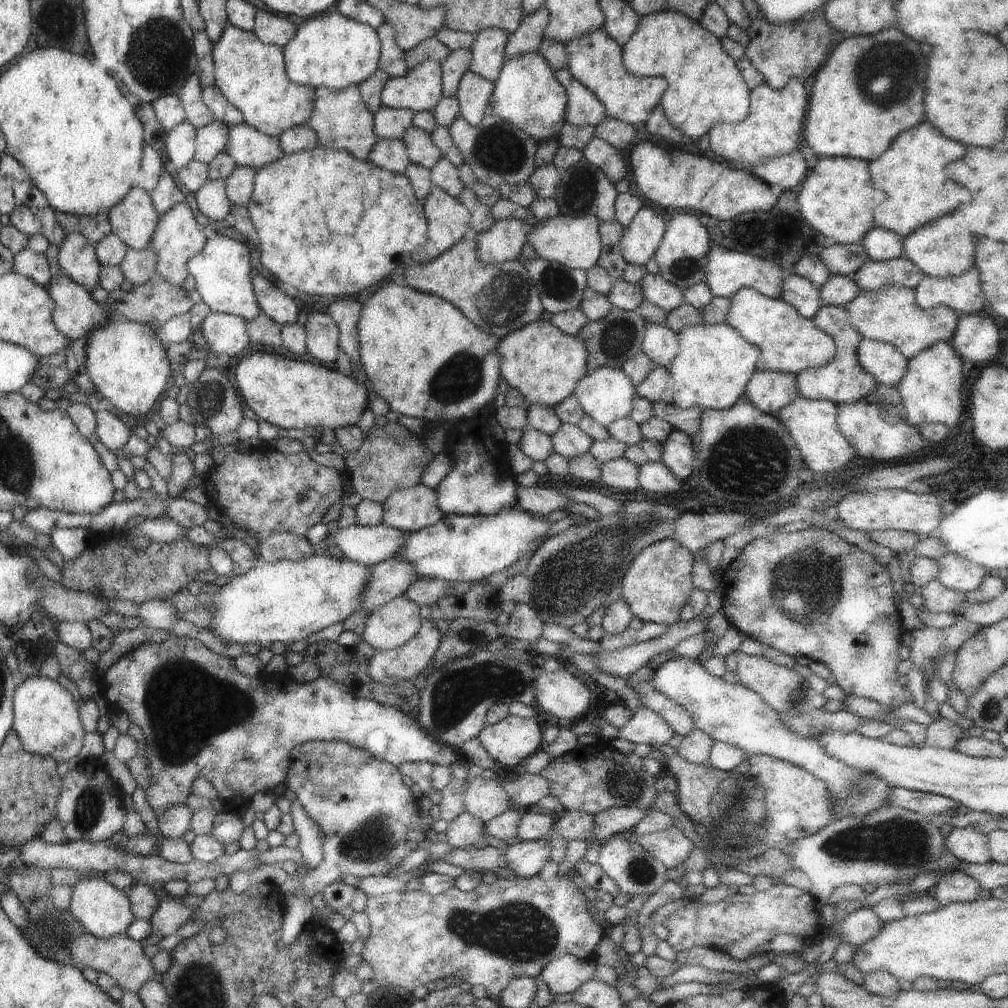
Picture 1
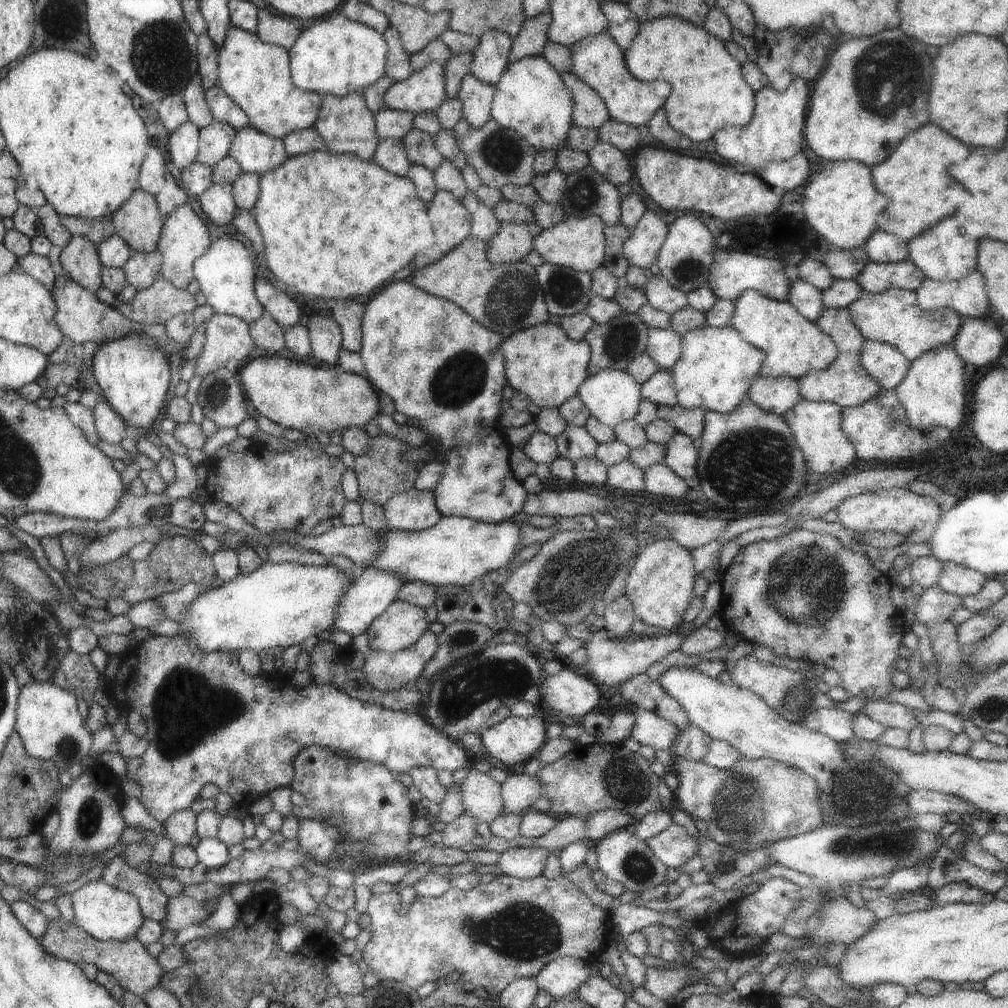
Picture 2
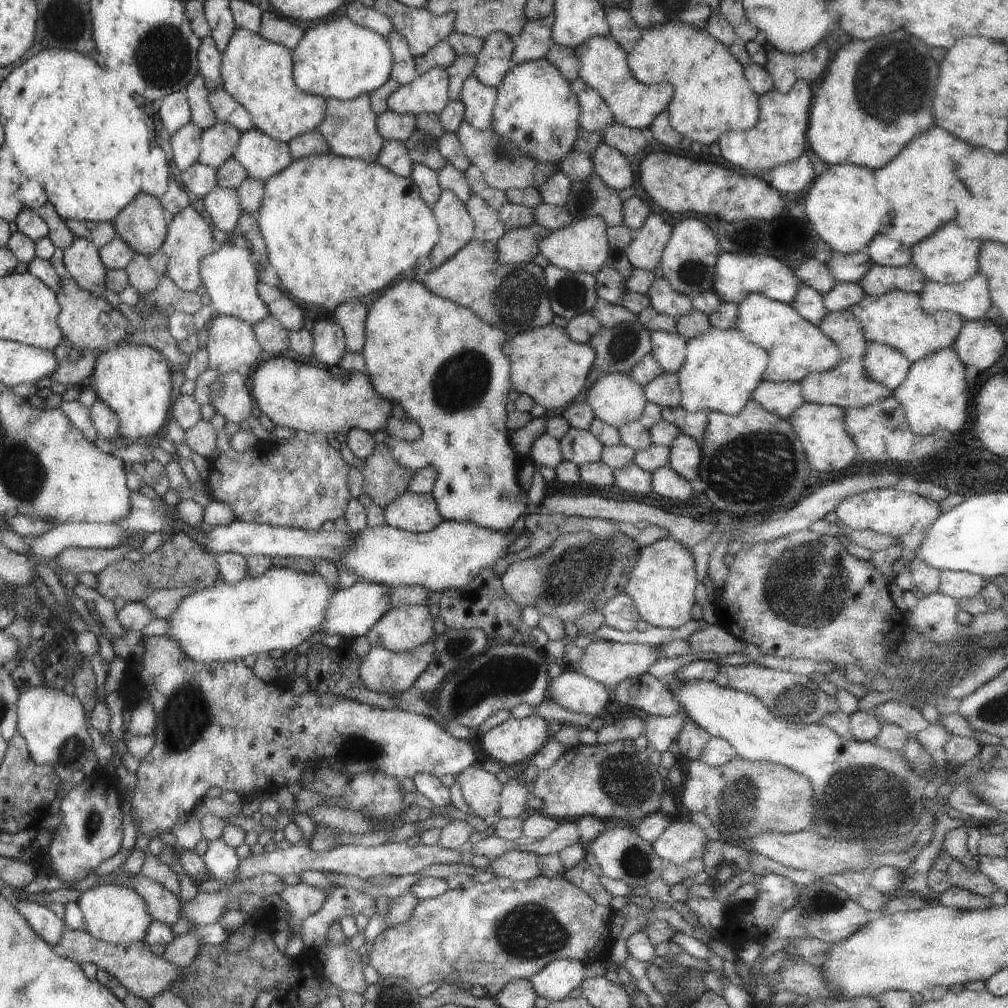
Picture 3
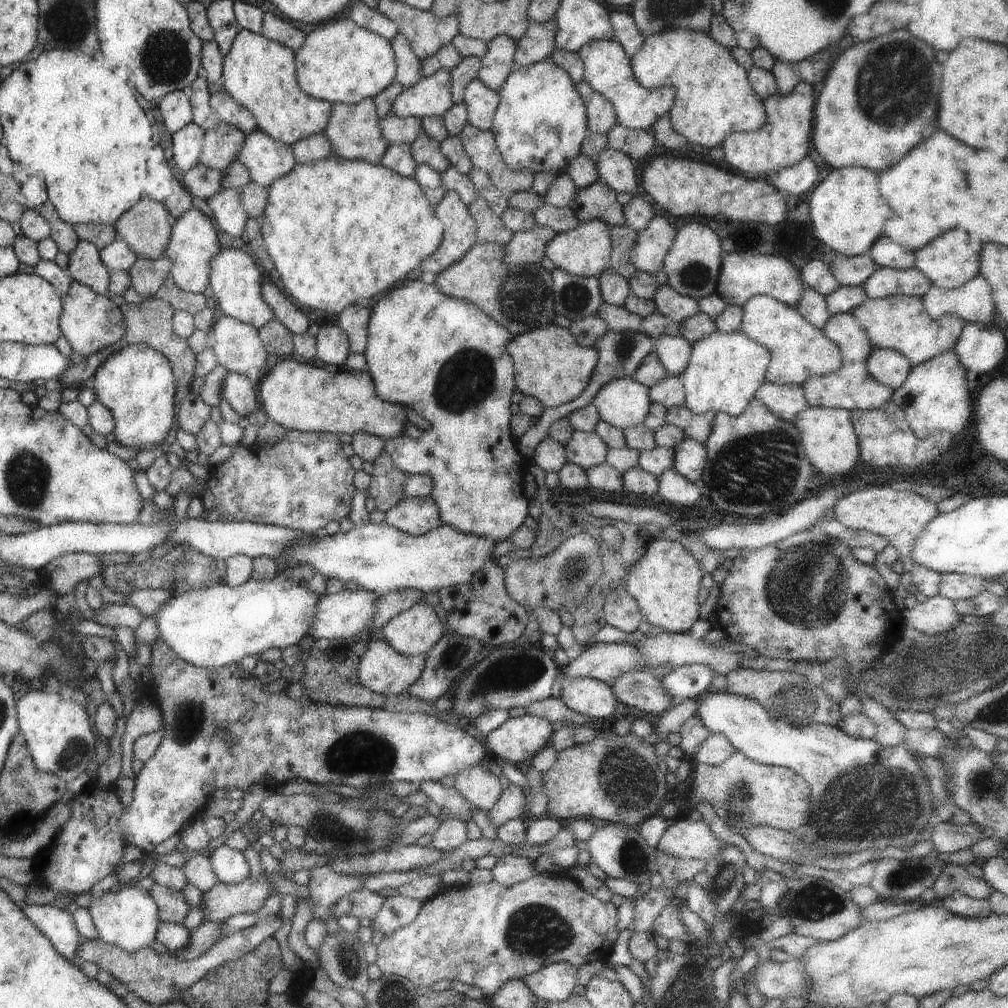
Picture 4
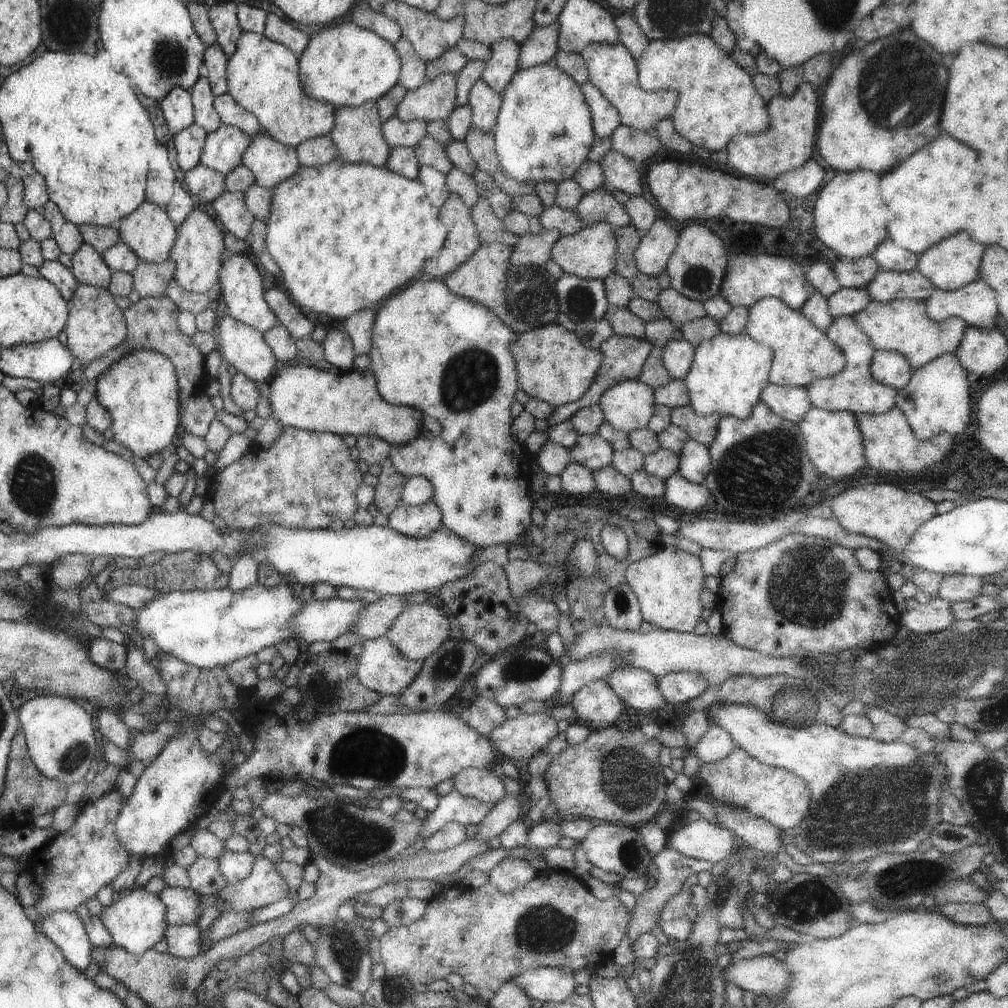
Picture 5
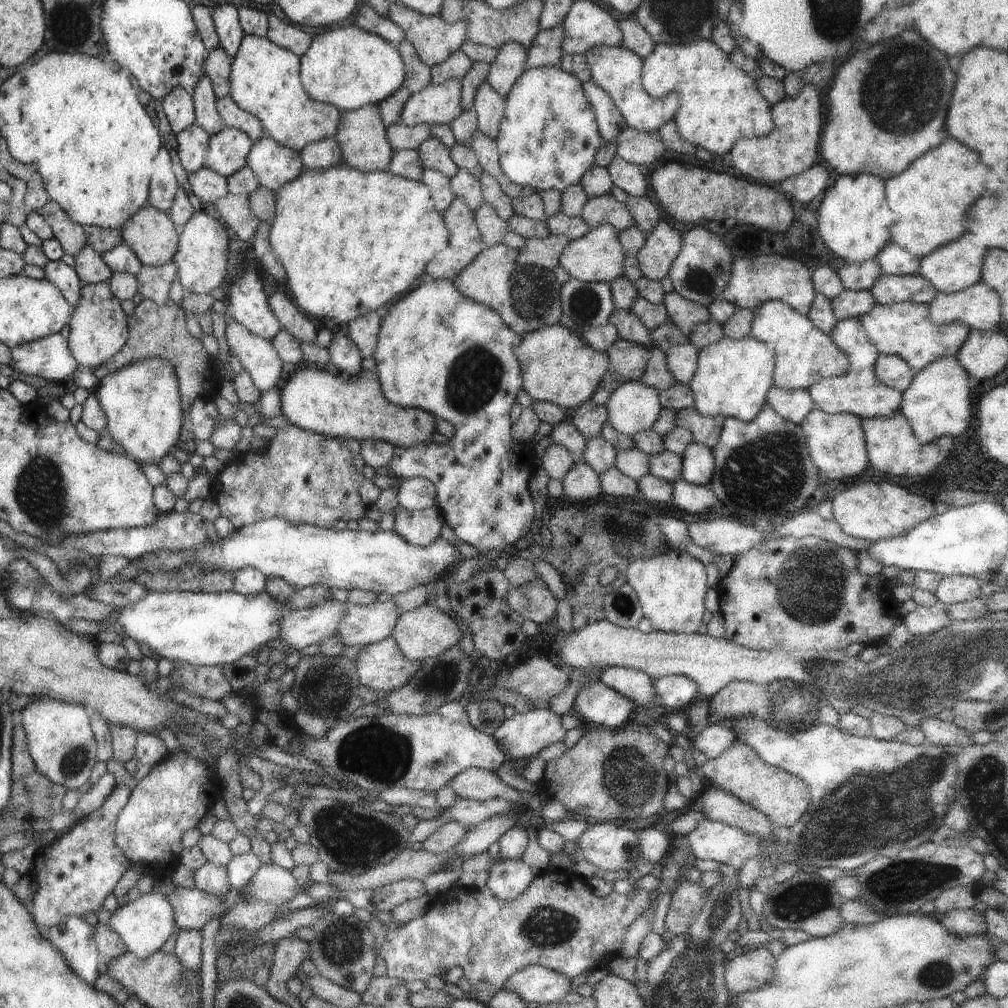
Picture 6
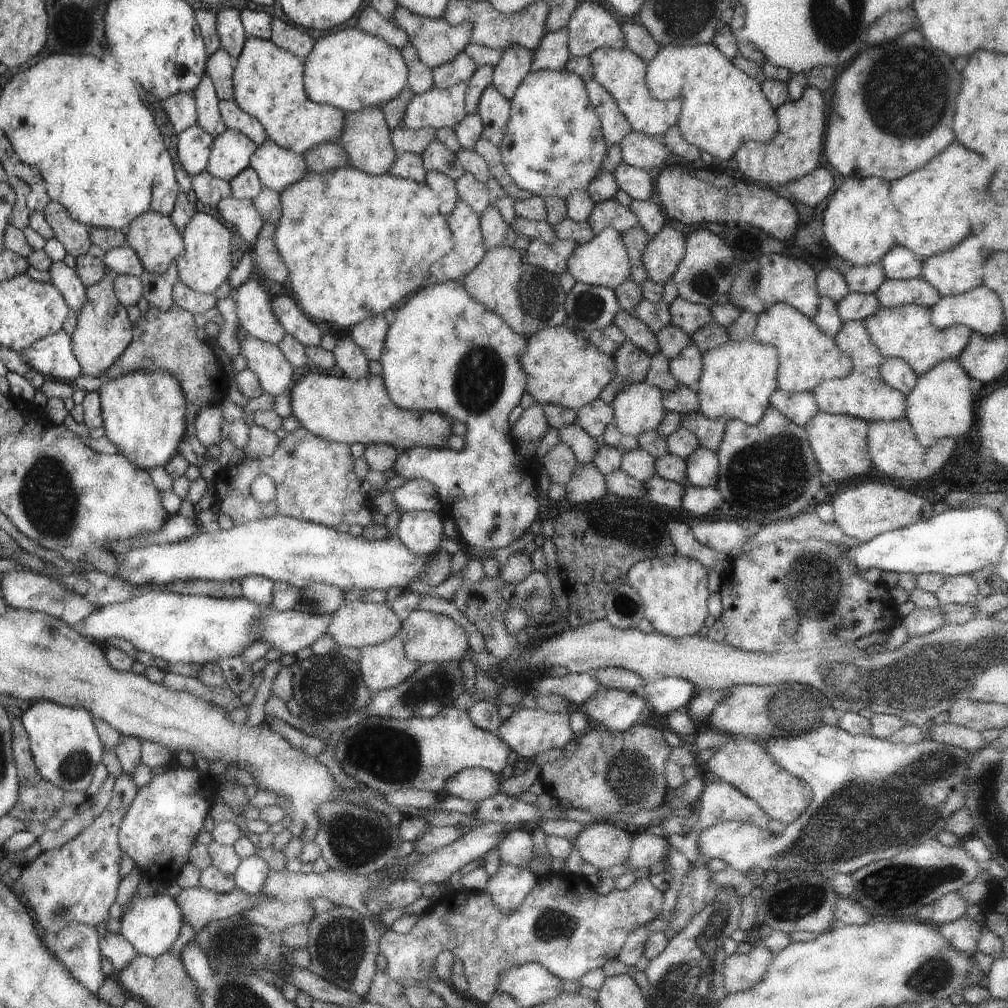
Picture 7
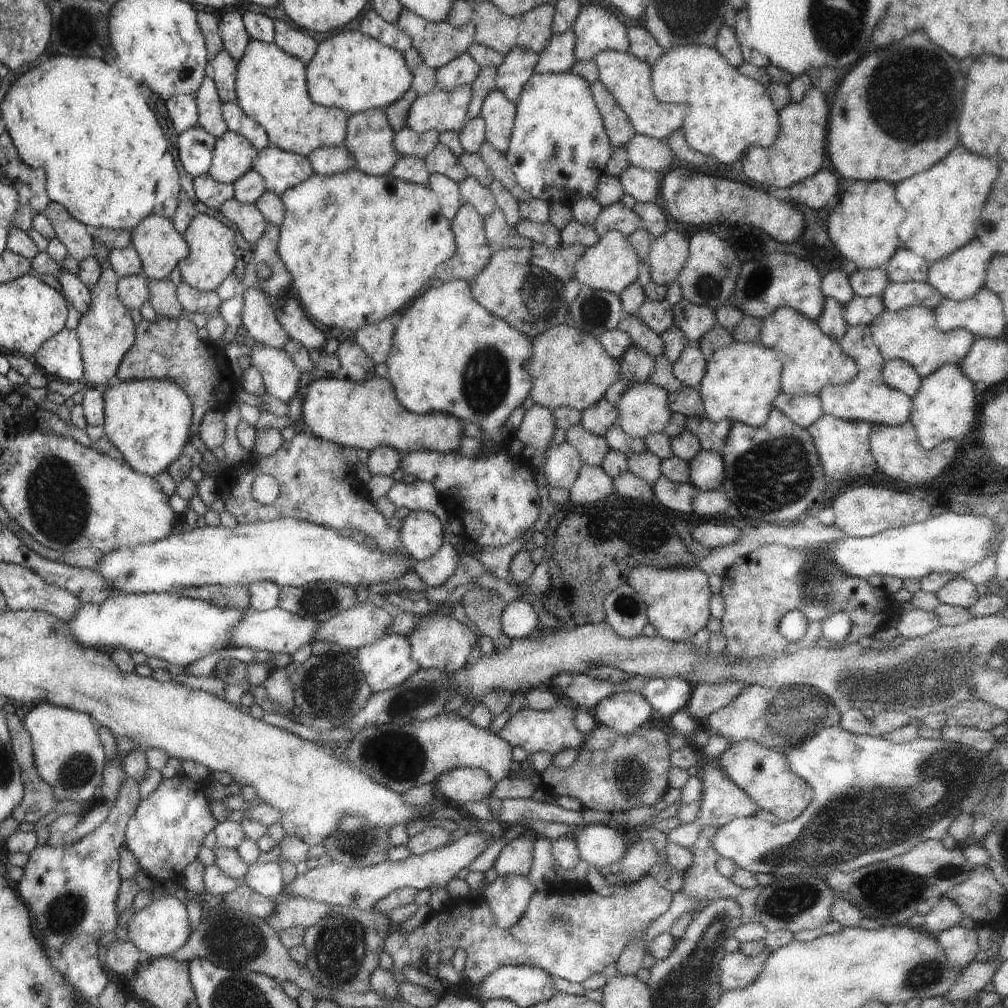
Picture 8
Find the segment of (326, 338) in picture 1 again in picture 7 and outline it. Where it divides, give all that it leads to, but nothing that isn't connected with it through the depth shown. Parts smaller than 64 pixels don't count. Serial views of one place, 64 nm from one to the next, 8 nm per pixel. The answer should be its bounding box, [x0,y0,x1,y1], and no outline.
[332,337,370,379]

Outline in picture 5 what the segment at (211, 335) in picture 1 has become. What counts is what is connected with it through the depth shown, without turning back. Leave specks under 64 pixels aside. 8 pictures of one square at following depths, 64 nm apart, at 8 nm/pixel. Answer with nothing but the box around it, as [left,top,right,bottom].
[217,313,278,386]

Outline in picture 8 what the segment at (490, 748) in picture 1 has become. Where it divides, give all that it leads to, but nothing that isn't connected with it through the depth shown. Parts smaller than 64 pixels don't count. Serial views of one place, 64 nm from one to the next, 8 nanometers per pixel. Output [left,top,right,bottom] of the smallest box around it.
[497,702,582,754]

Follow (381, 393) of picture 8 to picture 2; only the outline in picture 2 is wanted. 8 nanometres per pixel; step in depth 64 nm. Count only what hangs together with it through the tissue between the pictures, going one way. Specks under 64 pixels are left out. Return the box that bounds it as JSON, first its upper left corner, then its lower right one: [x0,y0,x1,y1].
[236,354,378,435]

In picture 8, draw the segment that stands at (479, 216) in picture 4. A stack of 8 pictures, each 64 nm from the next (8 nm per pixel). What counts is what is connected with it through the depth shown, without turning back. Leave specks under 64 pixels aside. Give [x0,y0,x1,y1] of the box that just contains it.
[485,207,533,253]

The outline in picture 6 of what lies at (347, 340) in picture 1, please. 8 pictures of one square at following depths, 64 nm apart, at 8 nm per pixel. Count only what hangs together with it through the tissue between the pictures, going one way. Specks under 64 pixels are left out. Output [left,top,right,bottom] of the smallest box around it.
[348,308,386,359]

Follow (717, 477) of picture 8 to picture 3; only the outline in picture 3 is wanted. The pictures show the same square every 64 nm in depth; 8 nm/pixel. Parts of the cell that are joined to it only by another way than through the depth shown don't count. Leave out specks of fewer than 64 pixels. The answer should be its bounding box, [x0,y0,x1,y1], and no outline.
[668,433,703,480]

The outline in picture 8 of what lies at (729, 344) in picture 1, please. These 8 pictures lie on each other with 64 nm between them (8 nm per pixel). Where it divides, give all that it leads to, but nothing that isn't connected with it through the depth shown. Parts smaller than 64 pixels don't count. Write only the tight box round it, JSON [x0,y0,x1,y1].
[696,341,784,426]

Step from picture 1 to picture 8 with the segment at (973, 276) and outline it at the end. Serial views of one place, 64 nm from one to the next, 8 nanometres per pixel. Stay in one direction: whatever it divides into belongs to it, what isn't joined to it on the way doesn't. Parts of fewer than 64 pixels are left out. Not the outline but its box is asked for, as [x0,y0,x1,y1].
[933,286,1007,339]

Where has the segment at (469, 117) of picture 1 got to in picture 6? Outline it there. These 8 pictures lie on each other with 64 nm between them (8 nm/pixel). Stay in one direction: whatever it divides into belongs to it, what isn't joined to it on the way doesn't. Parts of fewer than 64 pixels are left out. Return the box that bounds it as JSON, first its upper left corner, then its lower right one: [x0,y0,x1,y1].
[473,82,505,139]

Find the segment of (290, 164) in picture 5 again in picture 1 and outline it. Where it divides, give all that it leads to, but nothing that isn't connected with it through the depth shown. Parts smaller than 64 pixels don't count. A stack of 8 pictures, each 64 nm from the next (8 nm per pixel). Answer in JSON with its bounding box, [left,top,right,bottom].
[225,122,283,170]

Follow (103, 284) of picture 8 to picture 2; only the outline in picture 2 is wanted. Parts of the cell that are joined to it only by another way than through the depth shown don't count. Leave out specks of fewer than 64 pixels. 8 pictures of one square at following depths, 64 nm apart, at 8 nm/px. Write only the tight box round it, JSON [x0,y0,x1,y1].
[50,274,138,346]

